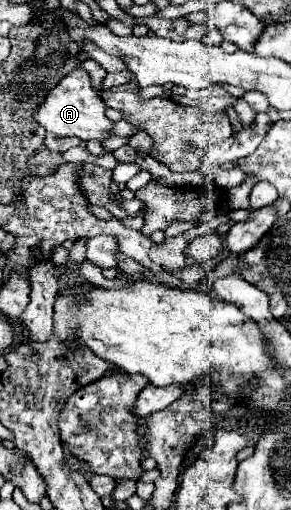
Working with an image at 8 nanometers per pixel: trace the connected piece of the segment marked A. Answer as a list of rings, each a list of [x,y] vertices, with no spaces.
[[[77,67],[67,77],[63,77],[63,81],[59,81],[59,85],[55,85],[55,89],[51,89],[51,93],[47,93],[47,97],[37,107],[33,117],[47,131],[61,135],[61,137],[77,135],[81,141],[89,141],[89,139],[103,141],[109,137],[107,131],[113,127],[113,121],[109,121],[105,117],[103,99],[99,95],[99,91],[93,91],[89,75],[83,67]]]

